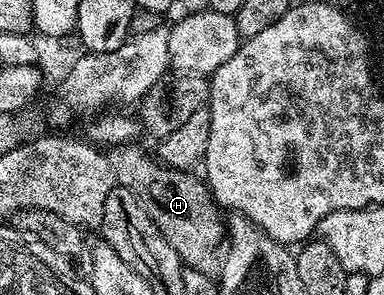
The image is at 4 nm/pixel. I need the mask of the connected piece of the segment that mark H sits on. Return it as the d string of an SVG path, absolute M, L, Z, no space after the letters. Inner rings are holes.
M121 146L114 151L117 153L112 153L114 181L135 193L163 238L167 238L175 254L179 254L182 265L216 277L221 270L219 253L227 236L227 228L223 216L221 220L222 213L217 201L213 199L209 185L193 177L189 170L162 166L145 152L137 156L135 149L133 146ZM136 160L137 164L133 164Z

